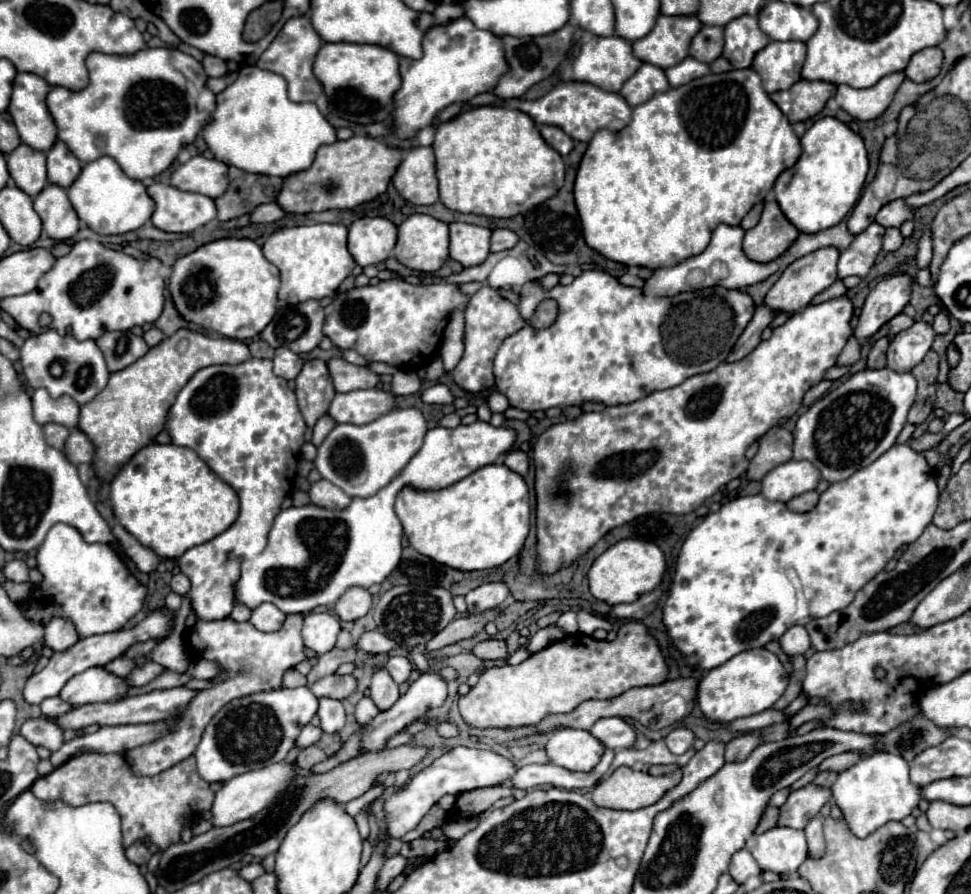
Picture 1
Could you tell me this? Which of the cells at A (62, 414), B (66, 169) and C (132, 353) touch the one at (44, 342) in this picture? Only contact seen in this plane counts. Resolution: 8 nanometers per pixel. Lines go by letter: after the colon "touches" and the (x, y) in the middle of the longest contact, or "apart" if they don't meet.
A: touches (58, 397)
B: apart
C: touches (103, 355)

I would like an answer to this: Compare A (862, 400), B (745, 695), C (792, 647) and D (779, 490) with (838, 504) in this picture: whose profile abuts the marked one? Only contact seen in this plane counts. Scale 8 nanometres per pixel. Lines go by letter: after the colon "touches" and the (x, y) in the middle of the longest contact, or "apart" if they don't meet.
A: touches (865, 466)
B: touches (732, 657)
C: touches (789, 628)
D: touches (772, 501)

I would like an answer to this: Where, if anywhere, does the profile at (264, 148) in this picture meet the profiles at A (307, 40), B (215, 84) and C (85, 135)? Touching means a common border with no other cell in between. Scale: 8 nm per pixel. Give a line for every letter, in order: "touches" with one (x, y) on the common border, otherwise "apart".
A: touches (287, 90)
B: touches (228, 85)
C: touches (209, 115)

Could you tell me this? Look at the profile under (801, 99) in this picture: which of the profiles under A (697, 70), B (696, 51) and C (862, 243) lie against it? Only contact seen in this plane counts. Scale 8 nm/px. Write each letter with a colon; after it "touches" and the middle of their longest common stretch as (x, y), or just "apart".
A: apart
B: apart
C: apart

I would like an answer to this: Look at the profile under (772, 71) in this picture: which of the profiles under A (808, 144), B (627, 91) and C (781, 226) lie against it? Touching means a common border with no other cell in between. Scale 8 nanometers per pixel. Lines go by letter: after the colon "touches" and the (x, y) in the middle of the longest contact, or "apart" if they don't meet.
A: apart
B: apart
C: apart

